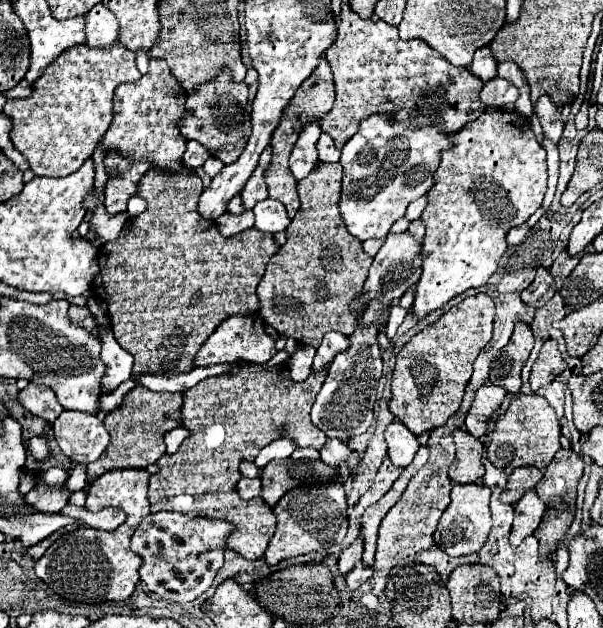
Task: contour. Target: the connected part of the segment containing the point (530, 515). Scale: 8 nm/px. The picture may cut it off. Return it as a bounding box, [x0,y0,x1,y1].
[511,490,545,544]

